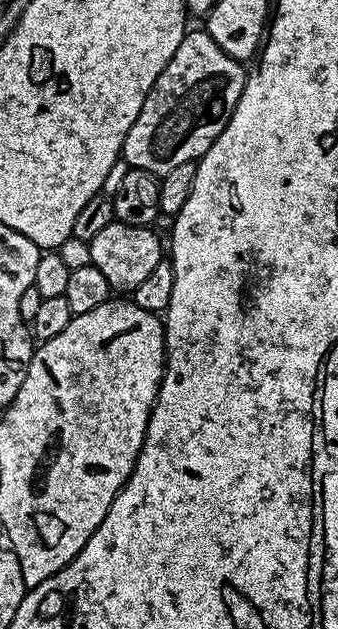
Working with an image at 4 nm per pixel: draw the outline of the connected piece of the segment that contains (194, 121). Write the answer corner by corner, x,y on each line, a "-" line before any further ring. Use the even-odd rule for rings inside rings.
205,31
187,32
186,38
176,47
176,55
160,71
156,83
152,83
152,91
144,99
144,107
140,107
140,115
136,115
136,123
128,131
122,144
121,158
129,168
143,169
155,175
172,171
172,167
180,167
180,163
197,162
208,147
222,134
240,95
246,86
247,70
243,62
232,59
211,39

